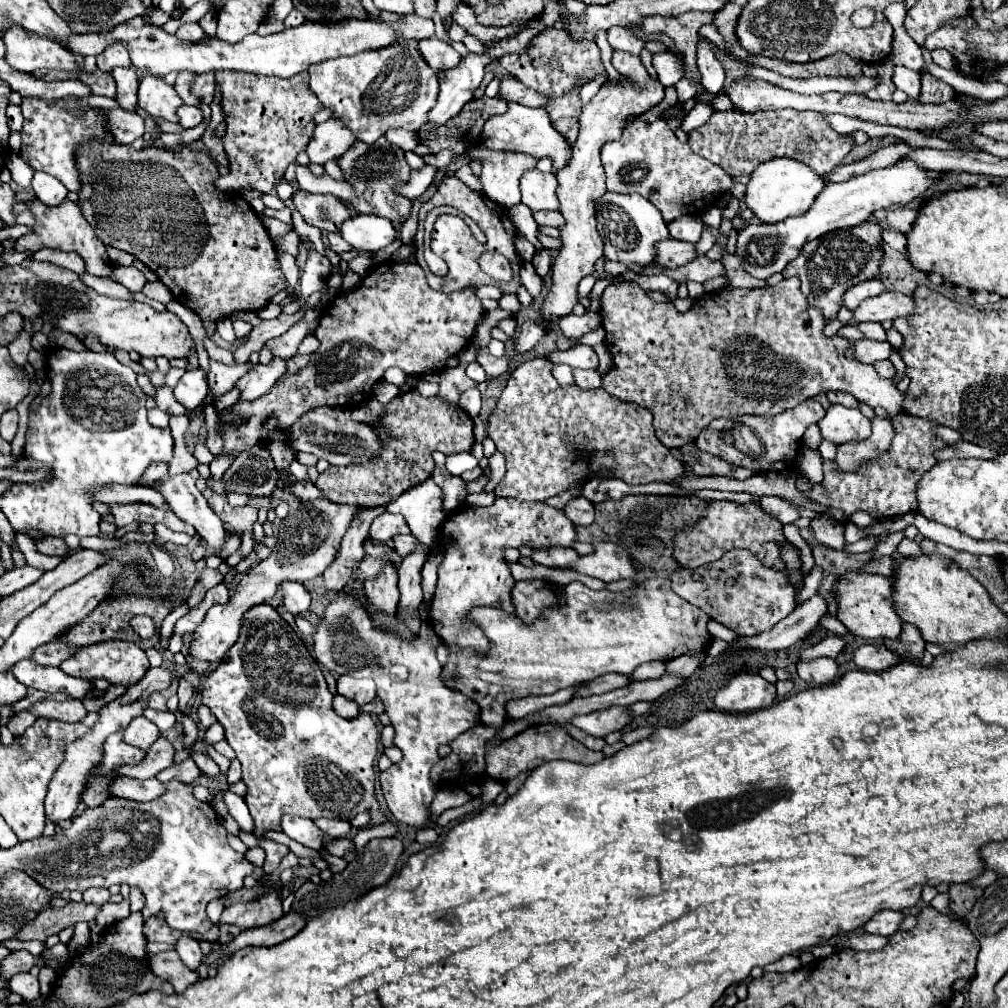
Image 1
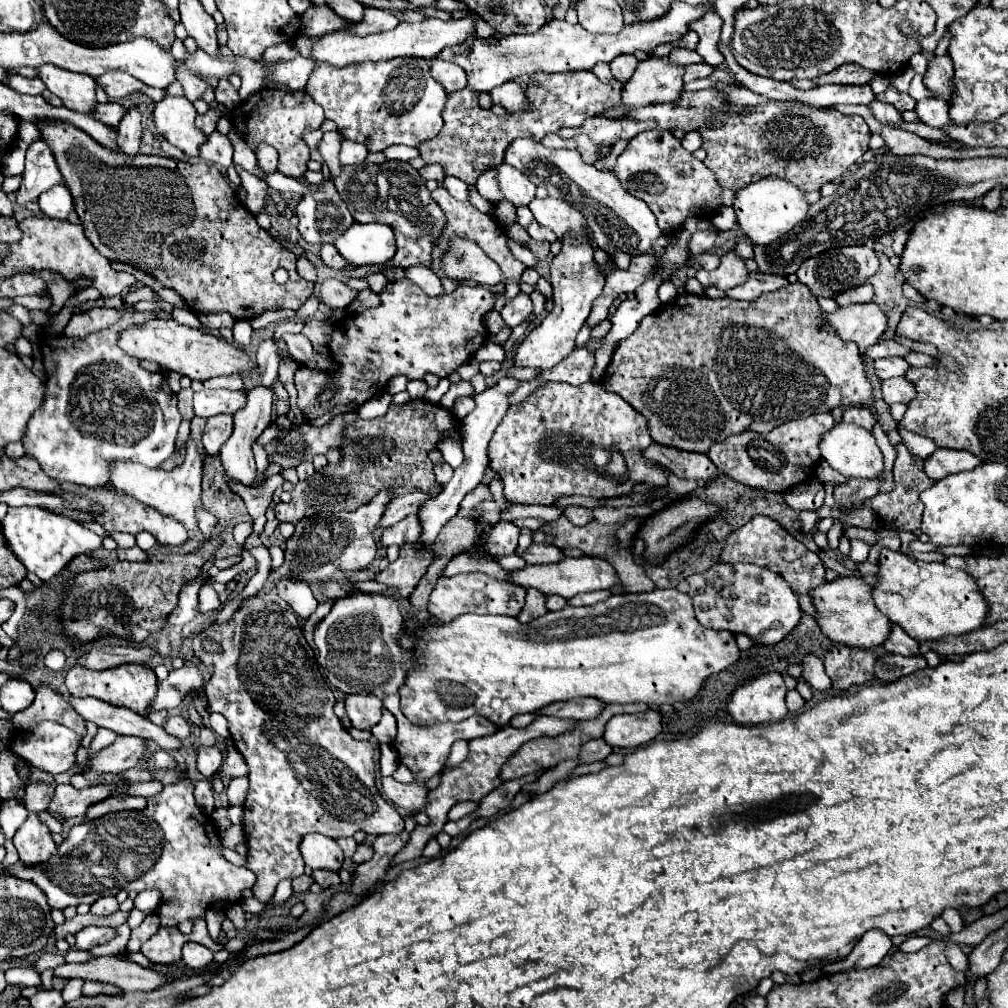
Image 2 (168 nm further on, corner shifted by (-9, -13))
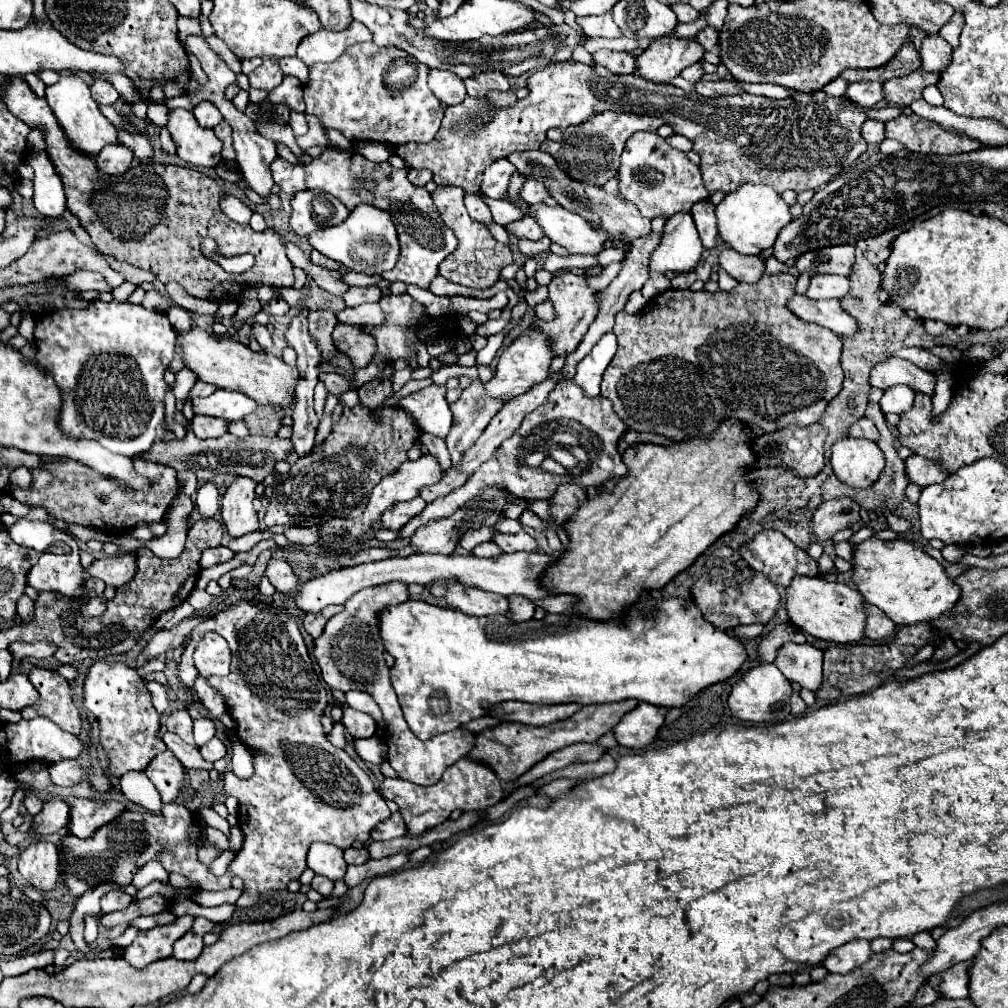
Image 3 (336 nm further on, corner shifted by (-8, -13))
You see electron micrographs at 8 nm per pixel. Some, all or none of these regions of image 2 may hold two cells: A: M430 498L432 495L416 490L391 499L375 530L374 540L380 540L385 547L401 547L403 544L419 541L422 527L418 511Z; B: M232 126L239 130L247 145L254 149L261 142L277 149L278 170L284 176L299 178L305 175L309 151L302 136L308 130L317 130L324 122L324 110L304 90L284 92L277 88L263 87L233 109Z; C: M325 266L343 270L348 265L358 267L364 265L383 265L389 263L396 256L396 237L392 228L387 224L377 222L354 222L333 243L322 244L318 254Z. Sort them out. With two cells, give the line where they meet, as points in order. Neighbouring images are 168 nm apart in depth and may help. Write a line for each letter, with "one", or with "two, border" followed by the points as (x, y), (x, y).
A: two, border (417, 513), (410, 513), (399, 521), (387, 525), (382, 530), (380, 539)
B: one
C: two, border (333, 243), (332, 245), (335, 250), (348, 264)

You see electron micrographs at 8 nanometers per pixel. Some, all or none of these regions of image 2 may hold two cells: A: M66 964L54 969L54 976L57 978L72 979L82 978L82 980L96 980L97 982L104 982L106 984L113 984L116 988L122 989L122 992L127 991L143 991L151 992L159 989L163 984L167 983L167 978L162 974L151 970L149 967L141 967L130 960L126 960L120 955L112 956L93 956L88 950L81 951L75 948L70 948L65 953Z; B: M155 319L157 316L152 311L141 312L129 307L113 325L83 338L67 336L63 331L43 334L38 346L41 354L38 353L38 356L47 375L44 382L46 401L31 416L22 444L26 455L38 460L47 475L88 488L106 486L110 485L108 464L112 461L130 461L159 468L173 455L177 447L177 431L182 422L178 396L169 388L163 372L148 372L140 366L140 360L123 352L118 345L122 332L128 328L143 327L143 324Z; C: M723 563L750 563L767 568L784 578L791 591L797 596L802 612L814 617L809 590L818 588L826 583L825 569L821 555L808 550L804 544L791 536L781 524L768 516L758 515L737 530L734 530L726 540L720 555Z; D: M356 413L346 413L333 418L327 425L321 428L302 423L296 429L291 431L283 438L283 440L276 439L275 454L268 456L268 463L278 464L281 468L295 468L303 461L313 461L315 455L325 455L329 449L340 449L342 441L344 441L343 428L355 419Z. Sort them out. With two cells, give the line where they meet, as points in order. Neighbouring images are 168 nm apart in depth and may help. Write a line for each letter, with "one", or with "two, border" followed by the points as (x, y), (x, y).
A: two, border (97, 957), (84, 963), (69, 962), (66, 964)
B: one
C: one
D: one

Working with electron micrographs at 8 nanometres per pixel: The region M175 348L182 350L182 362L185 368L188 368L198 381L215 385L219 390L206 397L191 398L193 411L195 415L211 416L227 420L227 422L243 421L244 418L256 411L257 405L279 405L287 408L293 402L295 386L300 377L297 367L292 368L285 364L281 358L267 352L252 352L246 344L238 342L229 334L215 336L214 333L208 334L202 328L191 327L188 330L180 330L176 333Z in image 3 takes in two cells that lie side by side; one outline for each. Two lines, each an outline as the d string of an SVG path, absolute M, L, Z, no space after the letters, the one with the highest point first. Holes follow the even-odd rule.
M191 327L176 333L175 348L182 350L182 362L198 381L215 385L219 389L240 392L257 405L279 405L287 408L293 402L295 386L300 377L297 367L292 368L281 358L267 352L252 352L246 344L229 334L215 336L202 328Z
M223 389L206 397L191 398L191 402L195 415L211 416L227 422L243 421L257 409L257 403L244 394Z

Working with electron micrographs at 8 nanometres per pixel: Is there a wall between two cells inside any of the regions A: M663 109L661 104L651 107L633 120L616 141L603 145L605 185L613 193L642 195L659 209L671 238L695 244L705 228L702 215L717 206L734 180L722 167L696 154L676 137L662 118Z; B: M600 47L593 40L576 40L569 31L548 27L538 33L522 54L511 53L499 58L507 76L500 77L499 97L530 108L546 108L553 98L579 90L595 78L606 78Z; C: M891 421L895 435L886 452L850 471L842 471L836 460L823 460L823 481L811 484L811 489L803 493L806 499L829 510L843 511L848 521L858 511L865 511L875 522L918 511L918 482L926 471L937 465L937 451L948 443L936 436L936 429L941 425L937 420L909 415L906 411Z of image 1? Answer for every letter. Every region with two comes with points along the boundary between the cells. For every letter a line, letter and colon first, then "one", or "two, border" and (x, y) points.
A: two, border (700, 218), (686, 214), (674, 218), (667, 224)
B: two, border (508, 75), (514, 76), (540, 94), (551, 99)
C: one

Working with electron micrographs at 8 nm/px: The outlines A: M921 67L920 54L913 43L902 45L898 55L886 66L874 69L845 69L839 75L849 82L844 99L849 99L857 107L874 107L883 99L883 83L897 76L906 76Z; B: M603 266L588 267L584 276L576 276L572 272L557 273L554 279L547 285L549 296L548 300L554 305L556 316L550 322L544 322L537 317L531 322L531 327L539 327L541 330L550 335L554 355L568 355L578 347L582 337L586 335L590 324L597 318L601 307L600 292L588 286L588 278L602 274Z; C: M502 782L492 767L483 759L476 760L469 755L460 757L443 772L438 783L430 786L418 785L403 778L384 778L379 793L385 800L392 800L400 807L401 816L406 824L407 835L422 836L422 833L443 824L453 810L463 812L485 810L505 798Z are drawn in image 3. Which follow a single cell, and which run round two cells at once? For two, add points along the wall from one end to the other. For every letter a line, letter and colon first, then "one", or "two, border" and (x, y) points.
A: two, border (849, 83), (852, 81), (875, 80), (882, 83)
B: one
C: one

